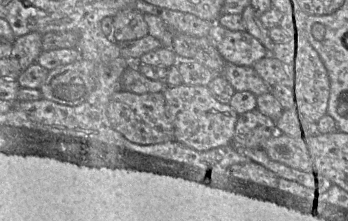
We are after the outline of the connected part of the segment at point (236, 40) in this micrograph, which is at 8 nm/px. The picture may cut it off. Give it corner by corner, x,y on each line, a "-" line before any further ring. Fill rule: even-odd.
216,20
212,22
207,38
225,61
238,66
253,67
257,61
265,57
265,49
258,39
247,31
239,32
224,28

